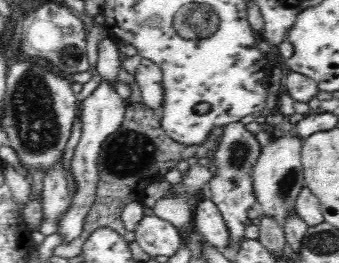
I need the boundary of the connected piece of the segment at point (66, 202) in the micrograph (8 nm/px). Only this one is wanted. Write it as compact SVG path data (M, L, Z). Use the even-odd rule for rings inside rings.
M61 160L56 166L48 177L44 177L42 222L37 226L37 230L46 237L60 231L60 222L73 204L73 198L68 194Z

